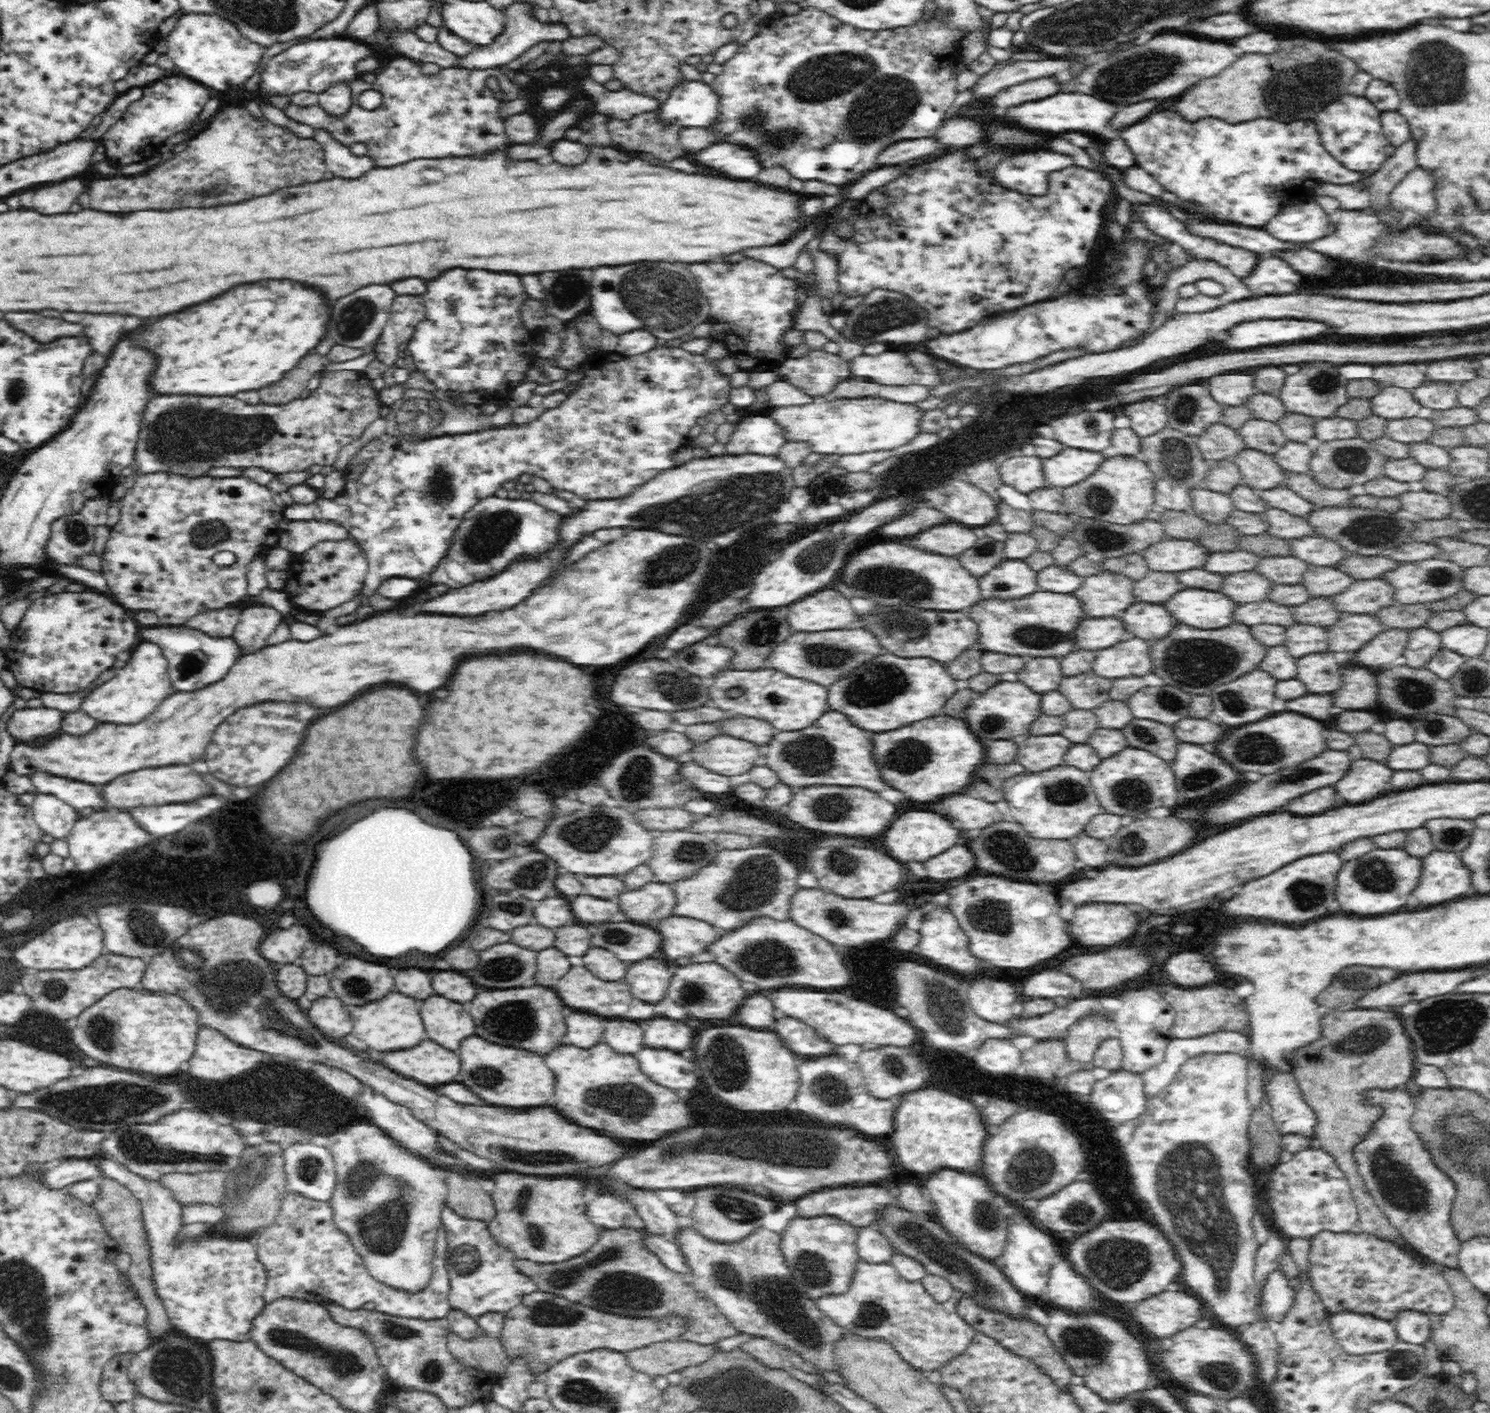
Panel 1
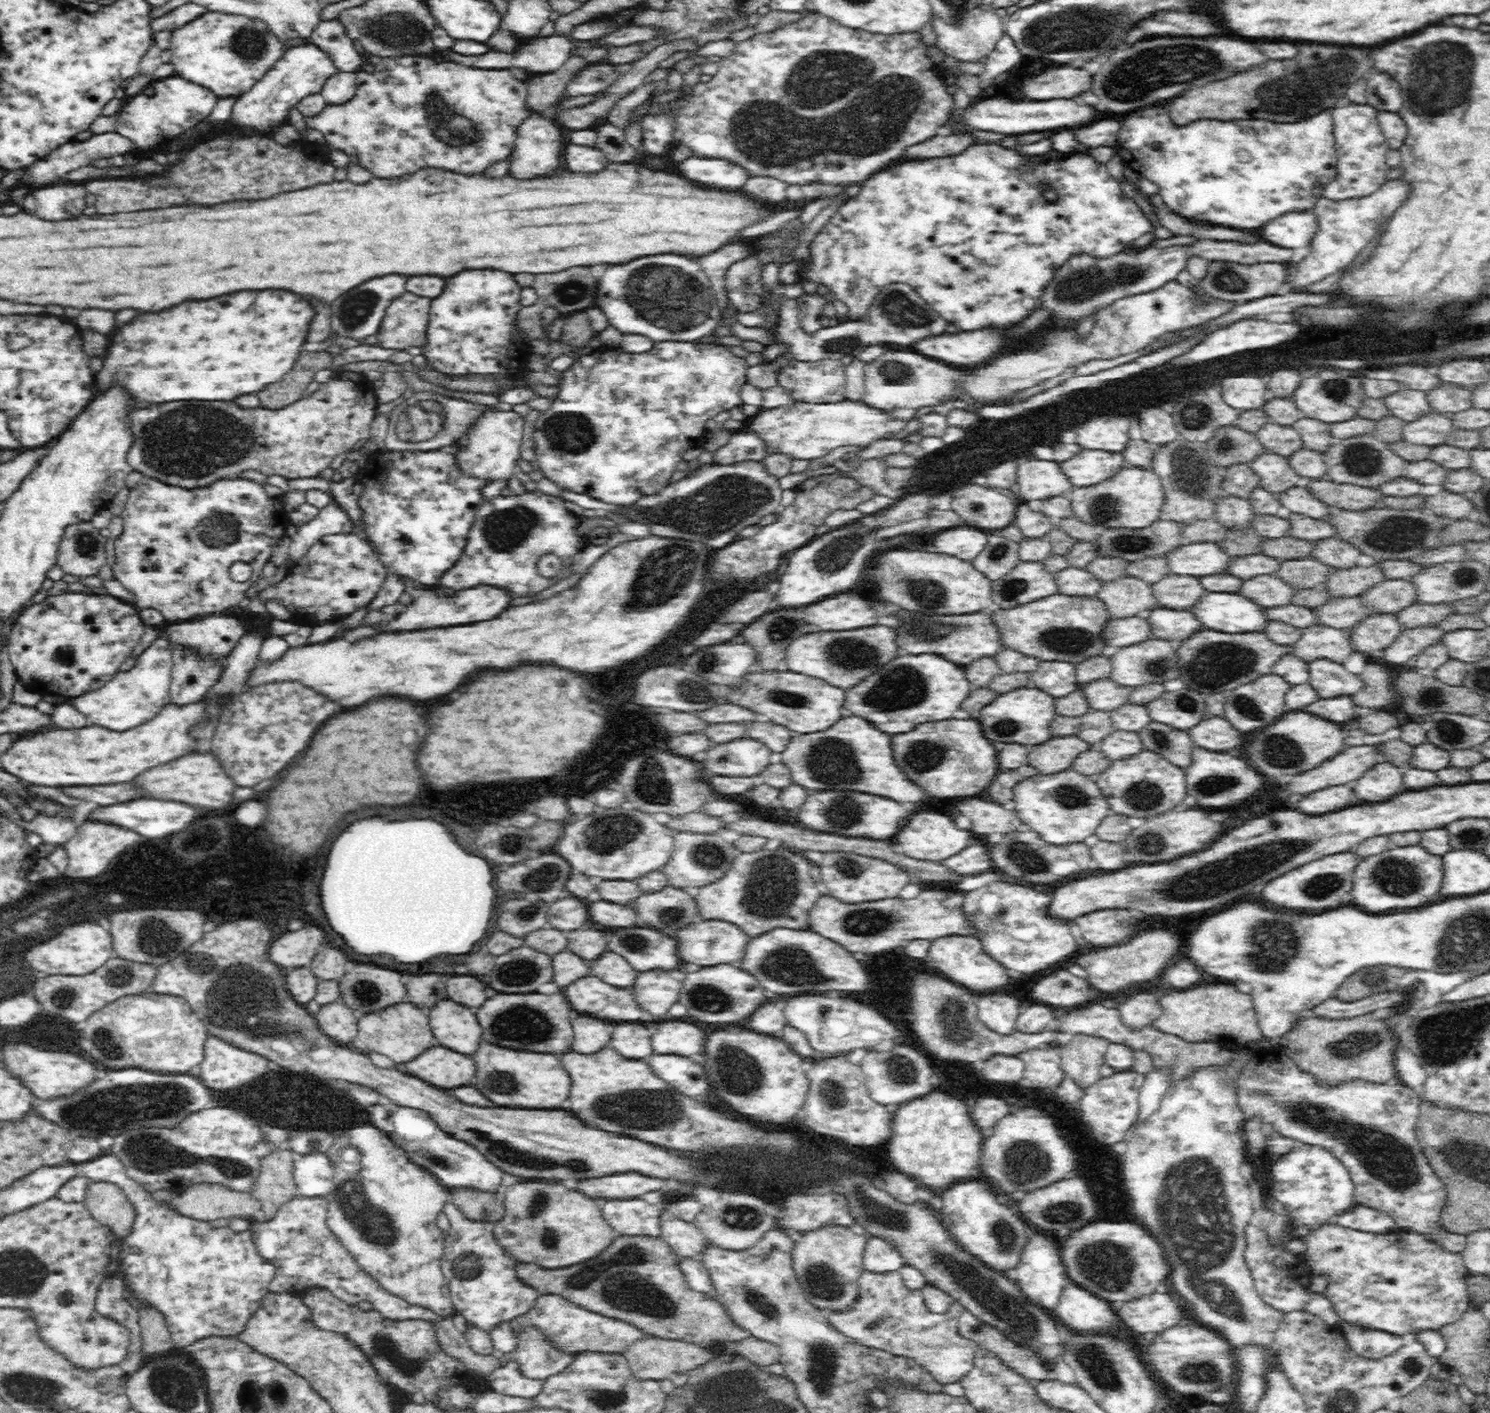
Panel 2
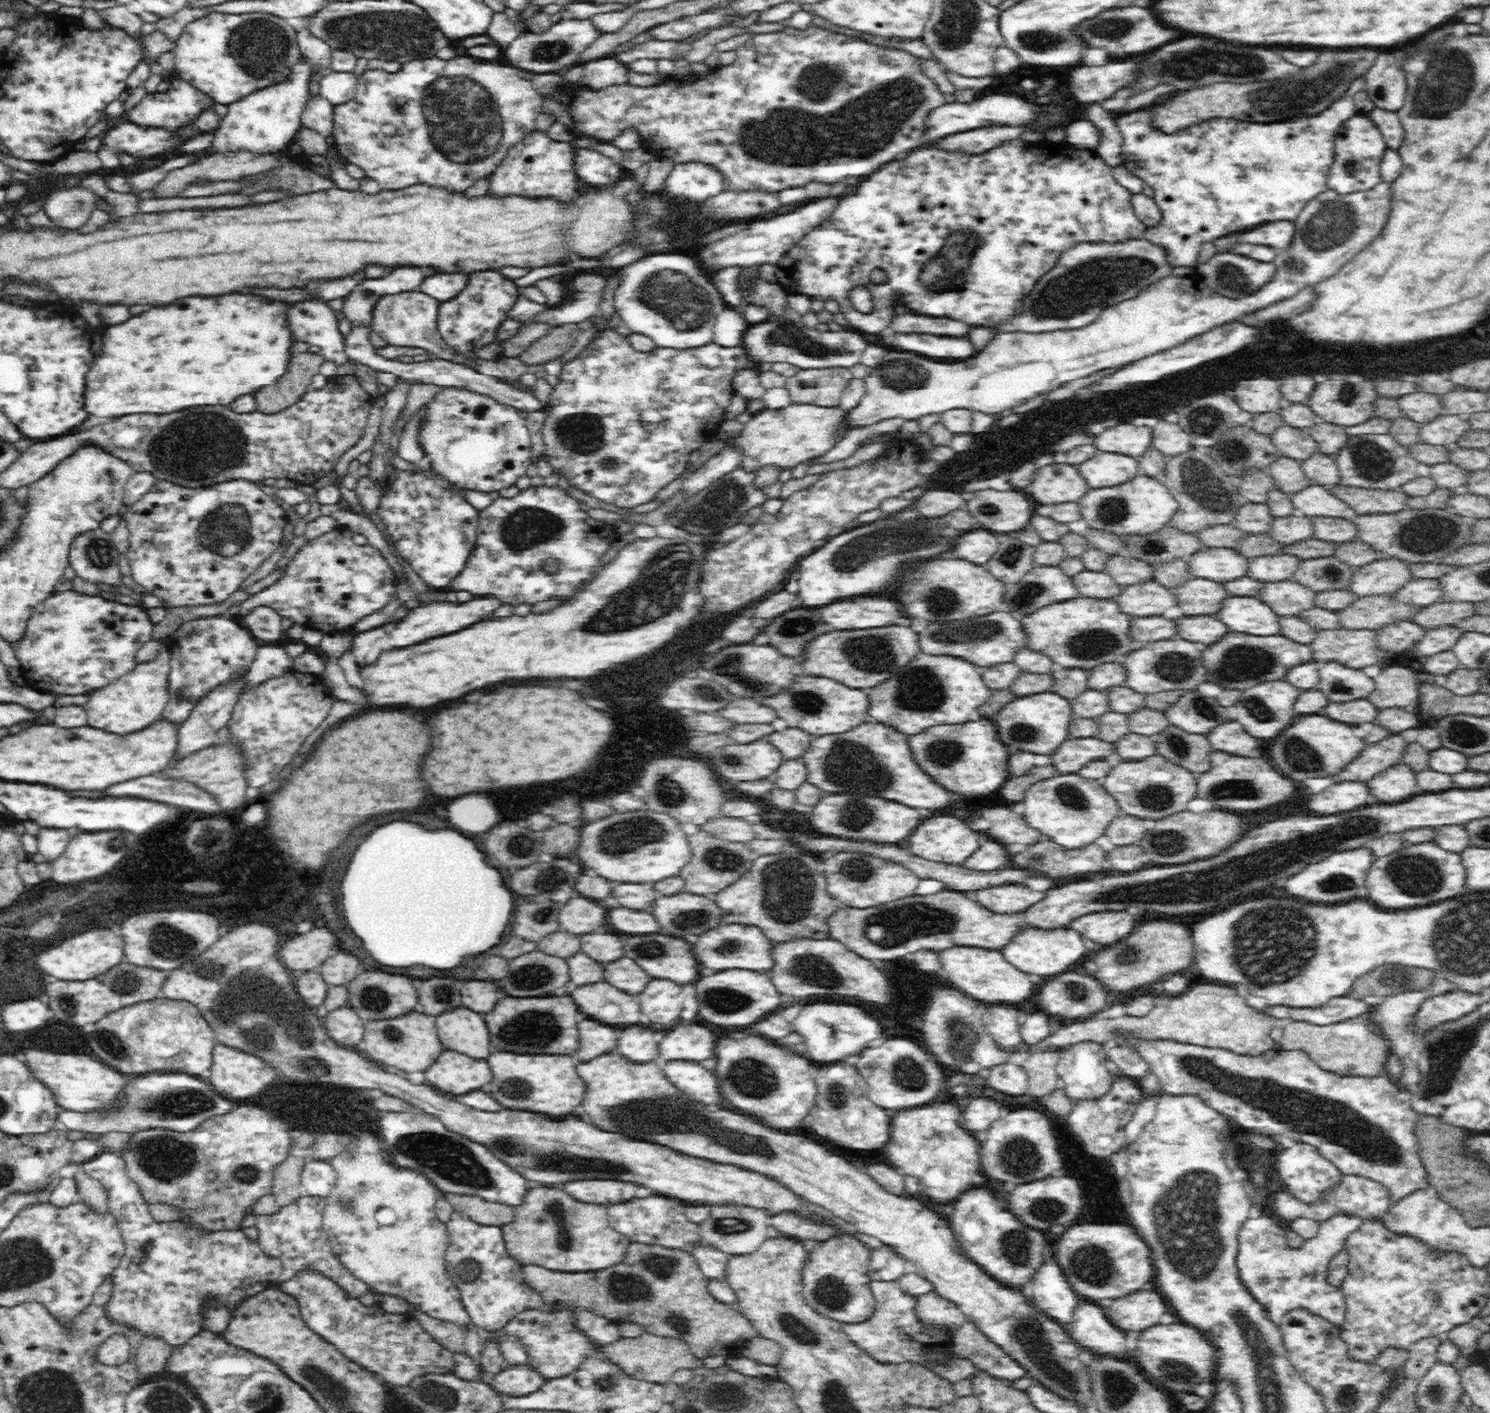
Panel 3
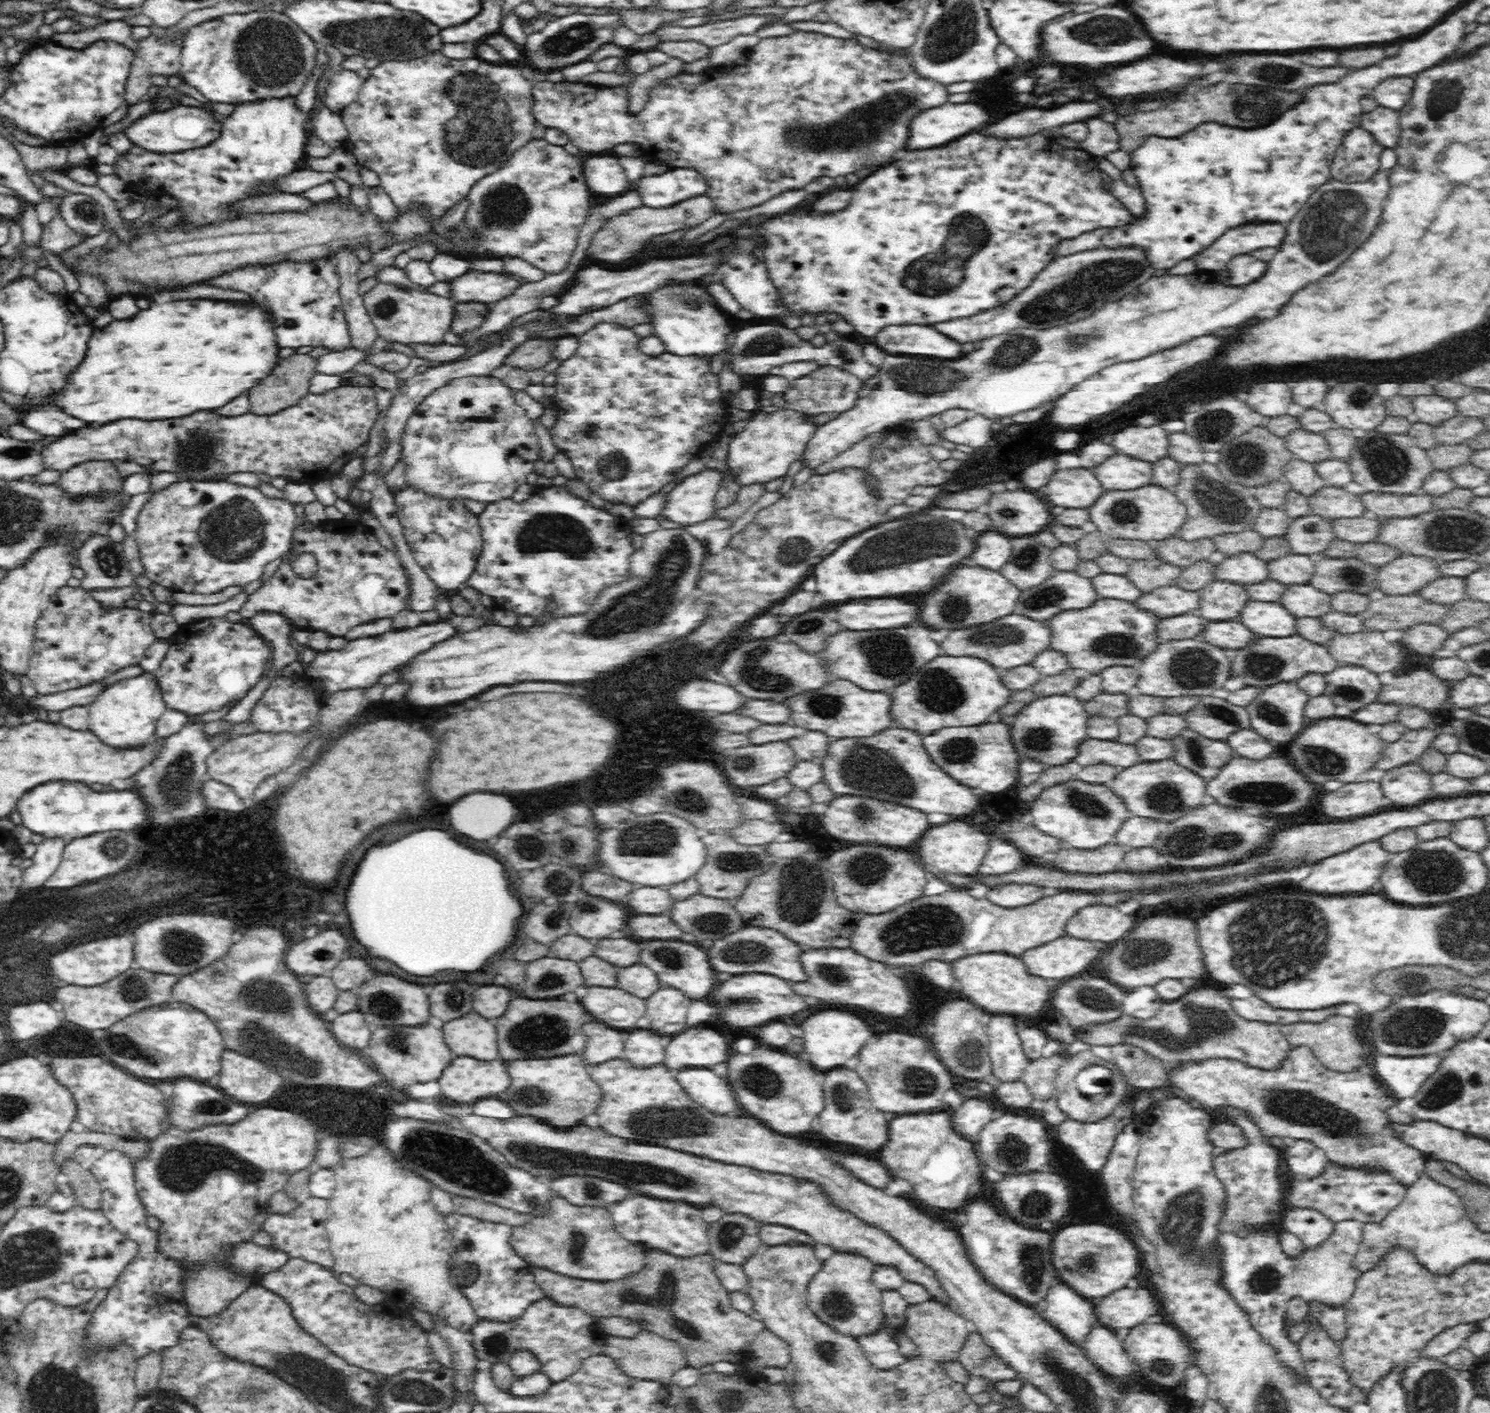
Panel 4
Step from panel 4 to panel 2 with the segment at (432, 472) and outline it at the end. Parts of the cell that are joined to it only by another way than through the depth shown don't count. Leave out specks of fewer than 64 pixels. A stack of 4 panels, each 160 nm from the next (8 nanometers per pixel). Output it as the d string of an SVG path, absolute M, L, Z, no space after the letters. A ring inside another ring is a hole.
M484 401L478 403L479 415L472 425L462 434L458 434L453 445L455 466L466 477L486 480L488 483L498 480L510 480L522 460L522 438L524 438L524 419L515 411L498 410Z

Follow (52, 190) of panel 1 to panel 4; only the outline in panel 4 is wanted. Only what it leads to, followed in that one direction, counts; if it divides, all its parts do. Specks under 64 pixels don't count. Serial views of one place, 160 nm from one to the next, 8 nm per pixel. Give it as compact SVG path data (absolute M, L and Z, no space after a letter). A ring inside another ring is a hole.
M83 193L69 194L63 197L59 210L68 228L85 238L100 236L106 228L106 216L102 206L92 196Z

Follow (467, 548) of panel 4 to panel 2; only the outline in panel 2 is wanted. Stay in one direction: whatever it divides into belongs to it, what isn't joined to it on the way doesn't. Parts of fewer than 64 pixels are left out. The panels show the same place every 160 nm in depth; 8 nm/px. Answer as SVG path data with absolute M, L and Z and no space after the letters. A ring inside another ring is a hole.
M453 445L449 448L432 450L432 452L396 452L376 453L370 457L364 466L363 472L356 478L365 488L360 507L363 520L366 522L368 542L374 542L374 553L386 566L388 572L408 575L414 582L420 580L422 584L434 586L440 578L460 560L468 532L476 518L476 508L480 504L480 490L486 482L478 482L477 478L462 476L455 466Z

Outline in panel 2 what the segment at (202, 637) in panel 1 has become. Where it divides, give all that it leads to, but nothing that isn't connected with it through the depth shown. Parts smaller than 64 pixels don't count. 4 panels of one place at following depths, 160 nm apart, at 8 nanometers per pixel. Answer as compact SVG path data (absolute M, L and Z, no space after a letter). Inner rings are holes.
M172 642L172 666L170 682L171 704L188 706L203 700L206 691L216 682L223 667L216 660L200 660L196 654L184 654Z

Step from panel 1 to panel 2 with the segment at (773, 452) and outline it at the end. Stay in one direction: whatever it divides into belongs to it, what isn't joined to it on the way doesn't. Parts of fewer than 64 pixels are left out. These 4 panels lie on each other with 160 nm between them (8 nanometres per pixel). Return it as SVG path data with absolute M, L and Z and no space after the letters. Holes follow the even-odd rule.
M746 426L730 435L729 441L713 453L712 464L728 467L749 461L761 462L768 456L763 442Z

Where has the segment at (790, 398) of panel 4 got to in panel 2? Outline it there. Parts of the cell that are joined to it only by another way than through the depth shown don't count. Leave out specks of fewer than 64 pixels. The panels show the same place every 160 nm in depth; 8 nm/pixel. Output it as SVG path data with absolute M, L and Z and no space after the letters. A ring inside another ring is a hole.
M840 359L820 362L789 361L780 370L781 386L794 400L836 403L845 400L845 370Z

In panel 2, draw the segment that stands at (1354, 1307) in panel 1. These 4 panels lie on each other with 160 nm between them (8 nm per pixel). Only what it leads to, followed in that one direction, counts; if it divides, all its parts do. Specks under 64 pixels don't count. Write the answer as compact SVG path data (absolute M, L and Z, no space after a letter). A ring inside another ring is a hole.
M1328 1222L1320 1225L1318 1230L1313 1230L1306 1240L1308 1240L1308 1244L1305 1254L1310 1265L1310 1271L1312 1271L1313 1275L1326 1274L1330 1277L1330 1286L1324 1290L1324 1294L1330 1297L1330 1301L1334 1303L1336 1313L1342 1317L1343 1322L1351 1325L1351 1328L1377 1330L1378 1332L1388 1333L1395 1337L1407 1335L1414 1337L1416 1334L1424 1333L1426 1330L1440 1331L1444 1326L1456 1323L1462 1318L1462 1314L1468 1311L1471 1306L1469 1303L1469 1278L1471 1274L1468 1267L1466 1267L1462 1253L1448 1250L1440 1241L1436 1241L1434 1238L1428 1238L1426 1235L1422 1235L1422 1233L1397 1229L1384 1234L1372 1234L1370 1232L1334 1226Z

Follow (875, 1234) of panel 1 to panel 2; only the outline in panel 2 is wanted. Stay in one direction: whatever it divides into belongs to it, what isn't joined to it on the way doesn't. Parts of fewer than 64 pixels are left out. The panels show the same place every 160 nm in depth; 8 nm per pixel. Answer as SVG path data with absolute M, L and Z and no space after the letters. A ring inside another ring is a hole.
M869 1236L863 1256L863 1270L886 1274L905 1265L904 1257L891 1242Z

